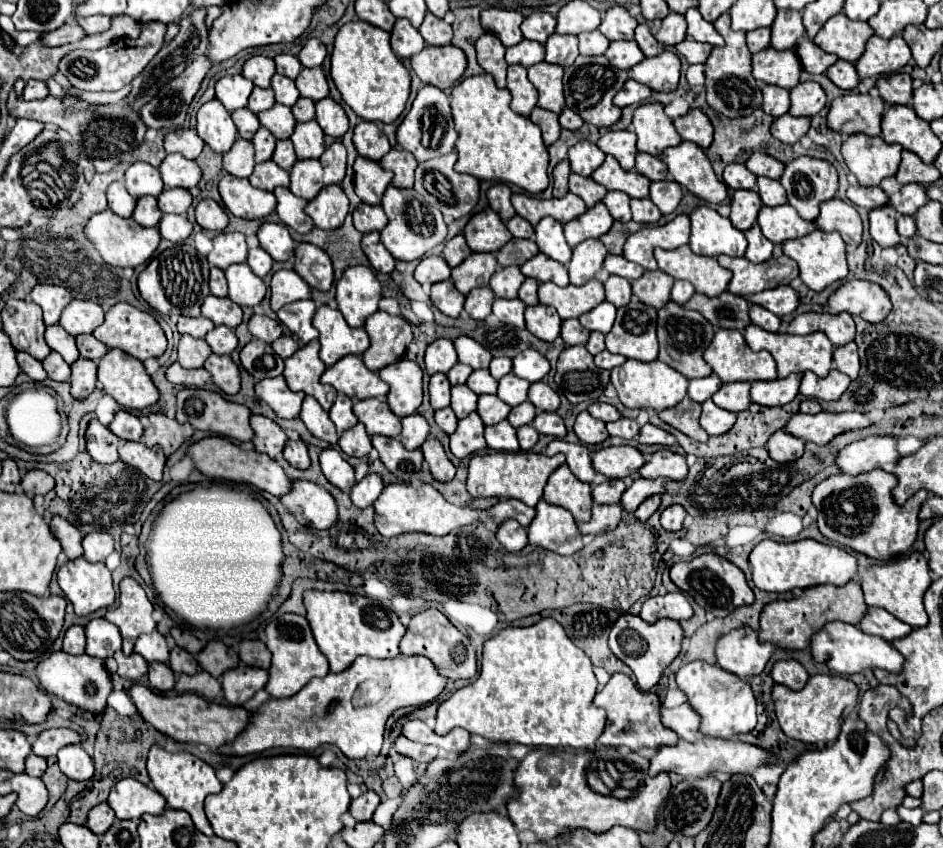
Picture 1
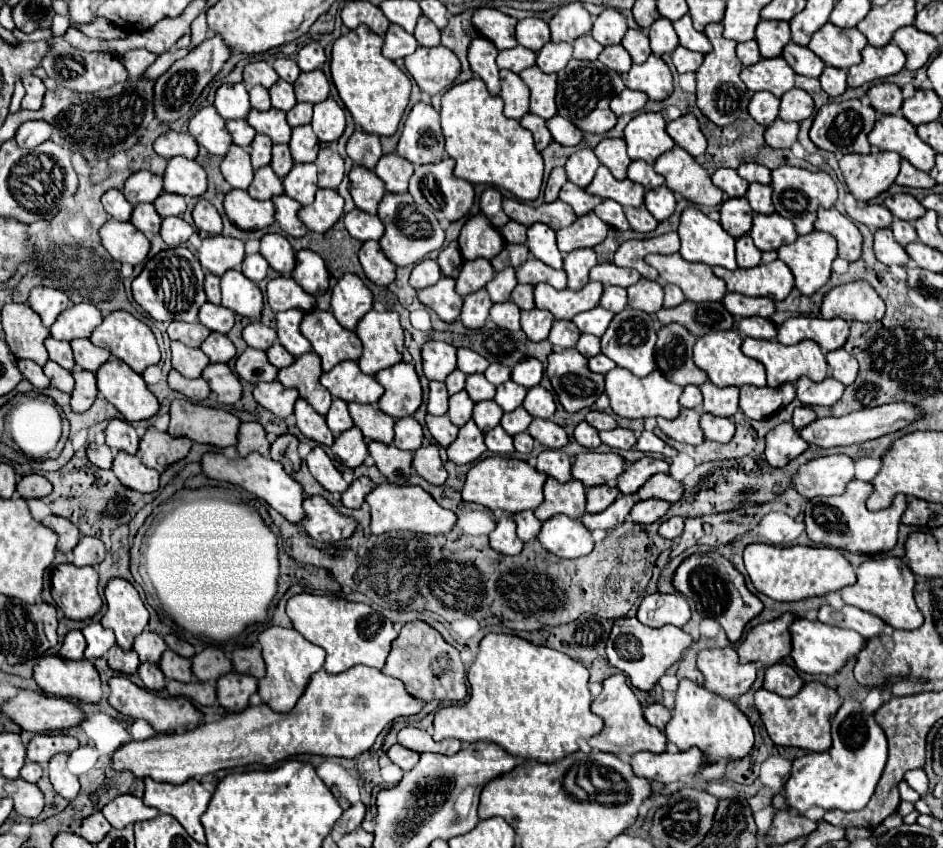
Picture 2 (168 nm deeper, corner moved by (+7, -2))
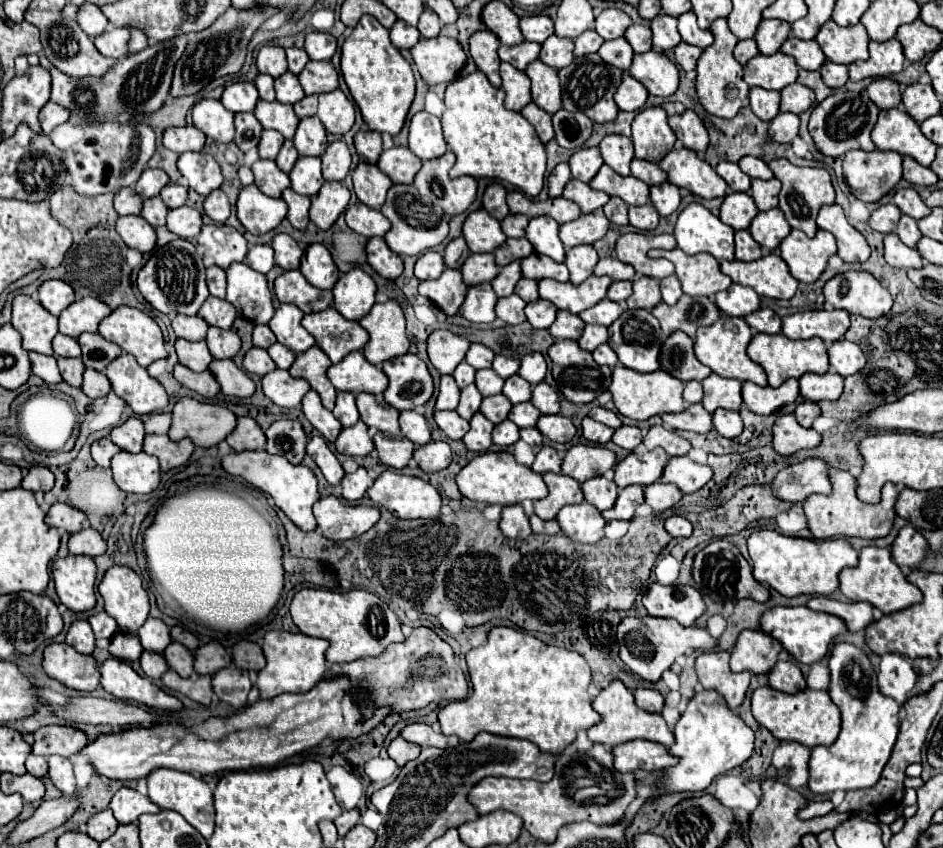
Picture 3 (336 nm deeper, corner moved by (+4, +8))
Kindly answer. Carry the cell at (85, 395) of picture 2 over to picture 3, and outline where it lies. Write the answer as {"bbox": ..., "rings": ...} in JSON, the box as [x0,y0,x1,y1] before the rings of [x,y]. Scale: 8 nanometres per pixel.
{"bbox":[82,369,110,399],"rings":[[[86,369],[84,371],[84,383],[82,383],[82,391],[90,397],[90,399],[98,399],[104,397],[110,391],[110,381],[104,373],[94,371],[94,369]]]}

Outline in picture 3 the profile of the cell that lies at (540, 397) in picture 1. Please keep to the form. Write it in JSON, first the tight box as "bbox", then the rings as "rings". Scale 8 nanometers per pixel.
{"bbox":[532,383,560,413],"rings":[[[538,383],[532,391],[532,405],[540,411],[540,413],[558,413],[560,409],[560,399],[558,393],[548,385],[548,383]]]}

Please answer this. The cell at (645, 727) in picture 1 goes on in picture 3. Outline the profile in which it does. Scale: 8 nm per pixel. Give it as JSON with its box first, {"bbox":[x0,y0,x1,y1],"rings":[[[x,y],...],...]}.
{"bbox":[588,679,674,749],"rings":[[[620,679],[610,681],[610,685],[606,689],[602,689],[600,695],[594,699],[592,707],[602,715],[602,721],[588,729],[588,737],[594,743],[602,743],[606,749],[612,749],[612,747],[632,741],[632,739],[646,739],[646,741],[660,743],[664,747],[670,747],[674,743],[674,735],[668,729],[662,715],[648,713],[648,711],[640,709],[634,701],[634,693]]]}

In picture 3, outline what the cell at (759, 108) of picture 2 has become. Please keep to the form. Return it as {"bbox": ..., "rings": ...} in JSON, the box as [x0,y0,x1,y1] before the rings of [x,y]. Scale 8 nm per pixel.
{"bbox":[748,87,780,121],"rings":[[[754,87],[754,89],[750,89],[750,97],[748,99],[750,99],[750,109],[762,121],[772,121],[780,111],[780,93],[778,91]]]}

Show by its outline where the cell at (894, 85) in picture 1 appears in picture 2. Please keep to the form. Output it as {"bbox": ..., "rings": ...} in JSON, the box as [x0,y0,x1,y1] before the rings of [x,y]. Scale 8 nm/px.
{"bbox":[867,83,903,115],"rings":[[[875,83],[867,91],[867,99],[875,111],[887,113],[887,115],[897,113],[901,109],[901,103],[903,103],[901,89],[893,83]]]}

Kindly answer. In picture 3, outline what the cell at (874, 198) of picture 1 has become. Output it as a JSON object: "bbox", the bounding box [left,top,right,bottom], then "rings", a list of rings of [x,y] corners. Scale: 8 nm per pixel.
{"bbox":[868,203,902,233],"rings":[[[886,203],[886,205],[880,205],[876,211],[872,211],[868,225],[880,233],[892,233],[892,231],[896,231],[900,215],[902,213],[894,203]]]}

